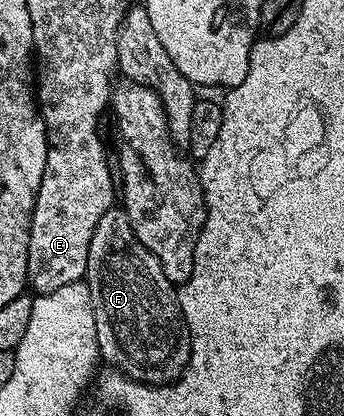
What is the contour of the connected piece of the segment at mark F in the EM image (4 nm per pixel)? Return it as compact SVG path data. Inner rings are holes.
M124 208L108 209L103 219L99 219L91 235L83 280L88 285L93 300L100 360L104 364L106 361L109 364L106 366L112 367L116 372L147 385L168 385L176 381L189 362L189 328L185 326L181 305L177 301L178 290L167 279L167 275L163 275L159 259L155 259L155 255L137 241L131 219L125 214Z

